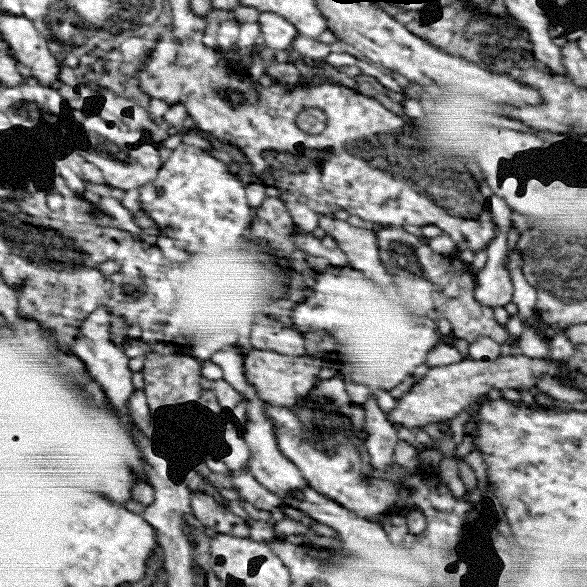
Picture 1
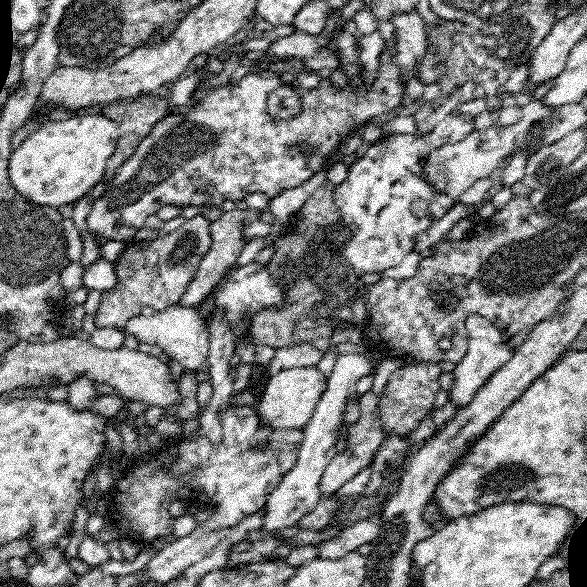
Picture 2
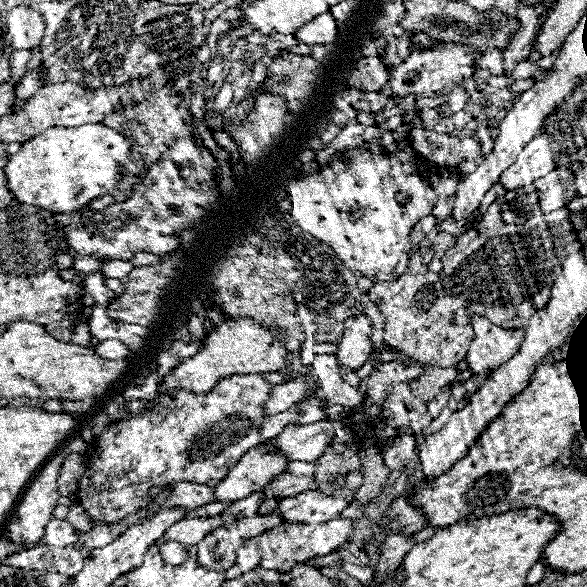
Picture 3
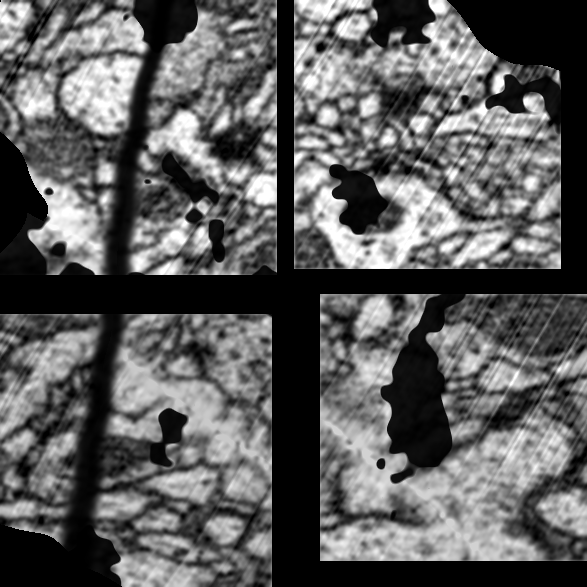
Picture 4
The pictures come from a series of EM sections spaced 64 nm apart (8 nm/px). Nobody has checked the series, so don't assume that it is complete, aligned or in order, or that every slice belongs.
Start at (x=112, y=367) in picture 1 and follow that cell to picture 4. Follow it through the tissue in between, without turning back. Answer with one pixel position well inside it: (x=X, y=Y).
(x=500, y=376)

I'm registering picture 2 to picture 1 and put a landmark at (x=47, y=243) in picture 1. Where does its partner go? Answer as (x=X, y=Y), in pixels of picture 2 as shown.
(x=531, y=257)

